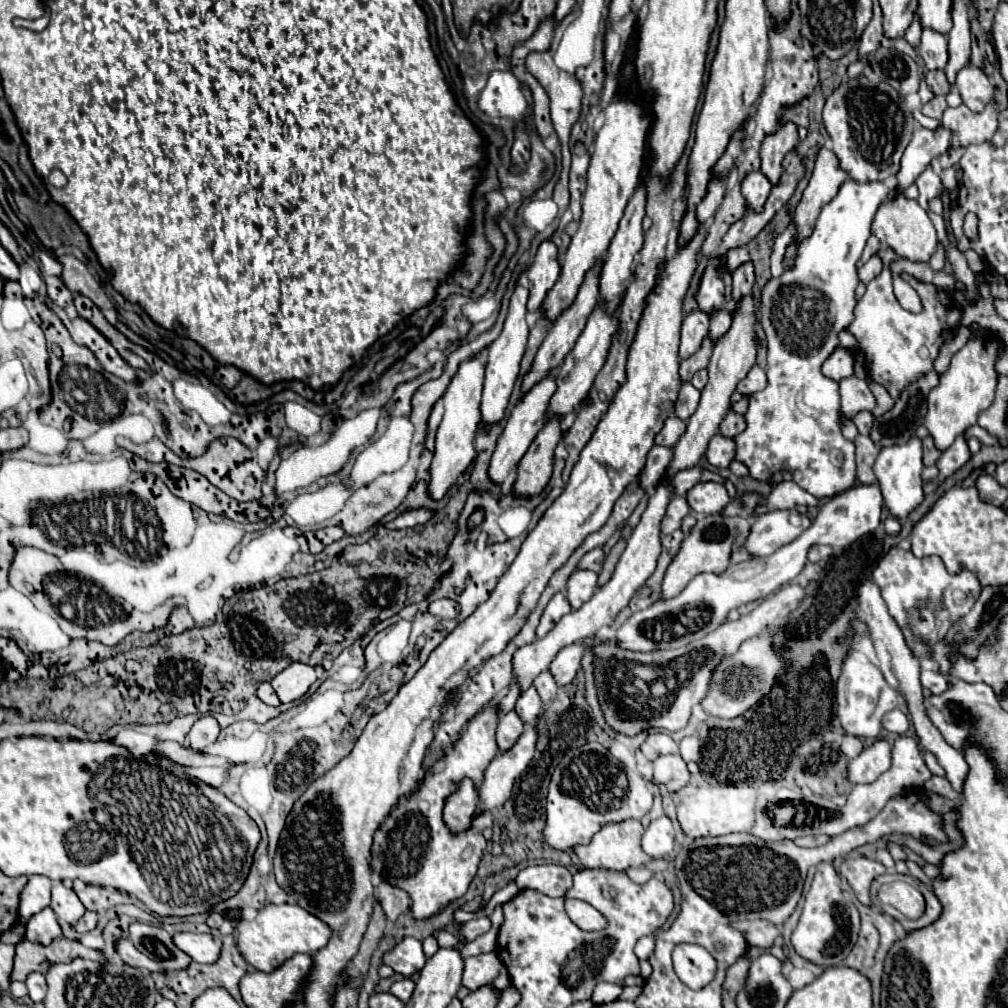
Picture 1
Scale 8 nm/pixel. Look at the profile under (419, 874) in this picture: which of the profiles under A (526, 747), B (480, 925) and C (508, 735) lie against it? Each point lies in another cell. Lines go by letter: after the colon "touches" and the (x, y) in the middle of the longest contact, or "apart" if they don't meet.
A: touches (486, 768)
B: apart
C: touches (494, 735)

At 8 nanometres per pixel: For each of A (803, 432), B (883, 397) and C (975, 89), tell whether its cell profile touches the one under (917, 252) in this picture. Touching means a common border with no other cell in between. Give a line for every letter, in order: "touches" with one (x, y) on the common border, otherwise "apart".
A: touches (876, 213)
B: apart
C: apart

